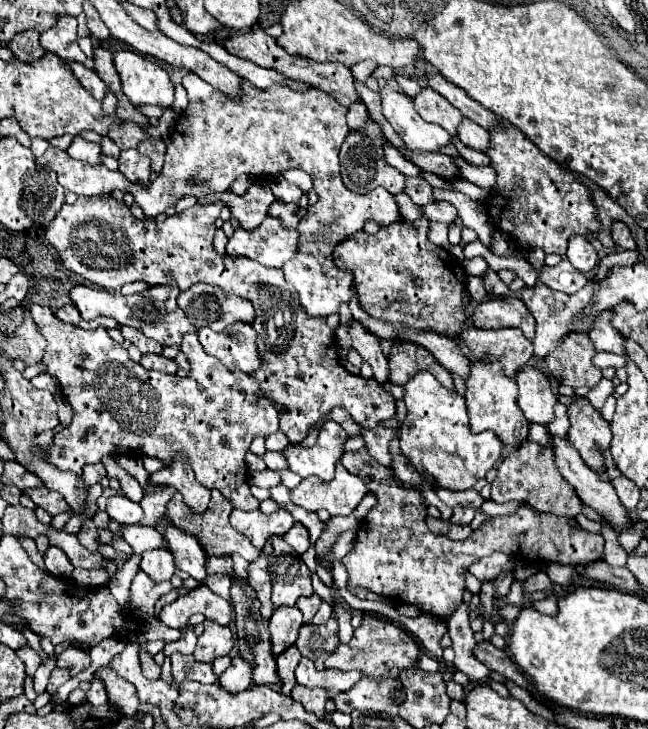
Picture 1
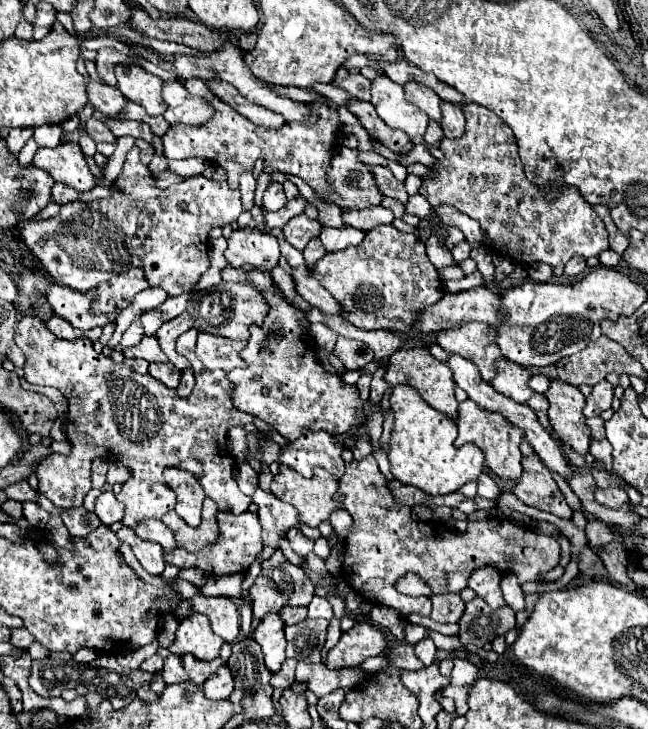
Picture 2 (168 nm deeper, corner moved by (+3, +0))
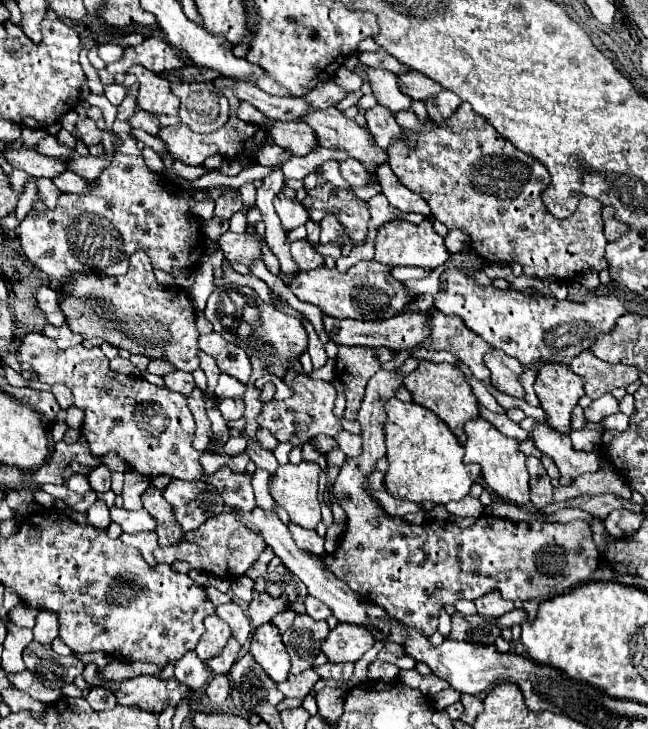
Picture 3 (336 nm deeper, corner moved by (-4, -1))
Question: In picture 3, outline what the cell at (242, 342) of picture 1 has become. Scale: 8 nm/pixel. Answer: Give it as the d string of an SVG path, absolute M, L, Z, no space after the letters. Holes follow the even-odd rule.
M209 333L209 335L199 337L199 349L217 361L217 367L221 373L231 375L239 379L241 383L249 381L251 363L249 363L247 353L241 347L225 341L221 333Z

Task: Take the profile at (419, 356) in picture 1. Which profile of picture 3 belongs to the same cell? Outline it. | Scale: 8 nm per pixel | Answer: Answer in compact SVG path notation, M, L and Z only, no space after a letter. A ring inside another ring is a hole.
M421 361L419 367L405 377L405 387L411 391L413 401L427 407L433 411L441 421L447 423L447 427L453 431L453 435L459 439L461 445L465 445L465 431L463 425L469 419L479 417L479 401L473 395L471 385L467 383L465 375L449 363L431 363L431 361Z

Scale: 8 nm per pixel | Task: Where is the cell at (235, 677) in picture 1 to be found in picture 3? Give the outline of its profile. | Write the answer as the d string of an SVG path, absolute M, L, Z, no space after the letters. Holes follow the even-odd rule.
M215 675L215 677L209 681L207 697L209 697L211 703L221 705L221 703L229 697L229 691L231 691L231 685L229 685L227 675Z

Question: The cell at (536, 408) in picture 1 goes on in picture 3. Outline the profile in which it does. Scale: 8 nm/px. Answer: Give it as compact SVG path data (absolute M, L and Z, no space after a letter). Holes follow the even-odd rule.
M491 349L483 357L485 367L491 371L491 385L507 395L513 395L517 399L523 399L523 387L519 383L519 375L523 373L523 365L513 359L511 355L505 355L501 349Z

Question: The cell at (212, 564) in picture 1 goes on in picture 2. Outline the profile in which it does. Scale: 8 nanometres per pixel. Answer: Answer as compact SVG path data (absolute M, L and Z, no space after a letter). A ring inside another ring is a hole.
M218 512L216 516L218 526L220 526L220 538L214 546L202 550L202 554L190 554L186 550L174 550L172 554L166 554L166 562L176 564L178 568L200 568L202 572L206 572L208 576L226 576L226 574L234 574L234 572L246 572L250 568L250 564L254 562L256 554L262 552L262 538L260 538L260 522L258 522L258 514L256 512L242 512L242 514L226 514L226 512Z

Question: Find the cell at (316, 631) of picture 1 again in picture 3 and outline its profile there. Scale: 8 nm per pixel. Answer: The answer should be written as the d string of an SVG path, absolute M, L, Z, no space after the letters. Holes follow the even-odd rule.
M297 615L293 625L283 633L283 643L291 655L291 673L301 673L313 667L315 657L321 653L321 641L327 637L329 625L325 621Z

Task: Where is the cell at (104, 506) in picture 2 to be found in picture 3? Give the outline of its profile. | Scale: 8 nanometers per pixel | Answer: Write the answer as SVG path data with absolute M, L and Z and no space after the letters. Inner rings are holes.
M97 499L89 509L87 509L87 523L91 527L97 527L97 529L105 529L109 527L111 519L109 519L109 509L105 505L103 499Z

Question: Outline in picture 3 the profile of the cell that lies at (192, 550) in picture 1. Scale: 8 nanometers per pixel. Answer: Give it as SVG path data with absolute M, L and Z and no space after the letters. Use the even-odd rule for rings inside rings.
M111 507L109 509L111 521L117 523L125 533L139 533L139 531L147 531L147 529L155 529L153 517L145 511L129 511L129 509L119 509L119 507Z

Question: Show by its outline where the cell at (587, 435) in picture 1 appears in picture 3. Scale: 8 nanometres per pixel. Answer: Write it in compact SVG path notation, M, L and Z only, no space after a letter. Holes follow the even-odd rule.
M545 363L537 371L535 393L547 415L547 423L561 433L569 433L571 411L577 405L577 399L585 395L583 379L573 375L565 363Z

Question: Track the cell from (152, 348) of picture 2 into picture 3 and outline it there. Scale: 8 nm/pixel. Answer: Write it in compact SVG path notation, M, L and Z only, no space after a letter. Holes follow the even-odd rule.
M153 359L151 363L149 363L149 367L147 367L147 373L153 373L153 375L159 375L159 377L163 377L163 375L167 375L169 371L173 371L175 367L171 365L171 363L167 363L167 361L163 361L163 359Z

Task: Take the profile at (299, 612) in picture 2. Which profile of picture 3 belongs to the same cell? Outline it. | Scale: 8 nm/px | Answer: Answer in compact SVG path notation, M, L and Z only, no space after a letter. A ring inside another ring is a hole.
M281 611L279 615L275 615L275 617L271 619L271 623L279 629L279 633L285 633L287 627L293 625L293 619L295 619L295 617L297 617L295 611Z

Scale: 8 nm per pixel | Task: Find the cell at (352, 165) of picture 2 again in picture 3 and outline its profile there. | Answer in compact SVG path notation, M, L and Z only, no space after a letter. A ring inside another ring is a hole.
M325 183L323 187L315 187L307 193L303 199L303 207L309 211L311 221L319 223L323 215L337 215L349 231L353 231L351 245L359 245L367 237L367 223L369 223L369 211L367 203L357 199L349 191L333 191L331 183Z

